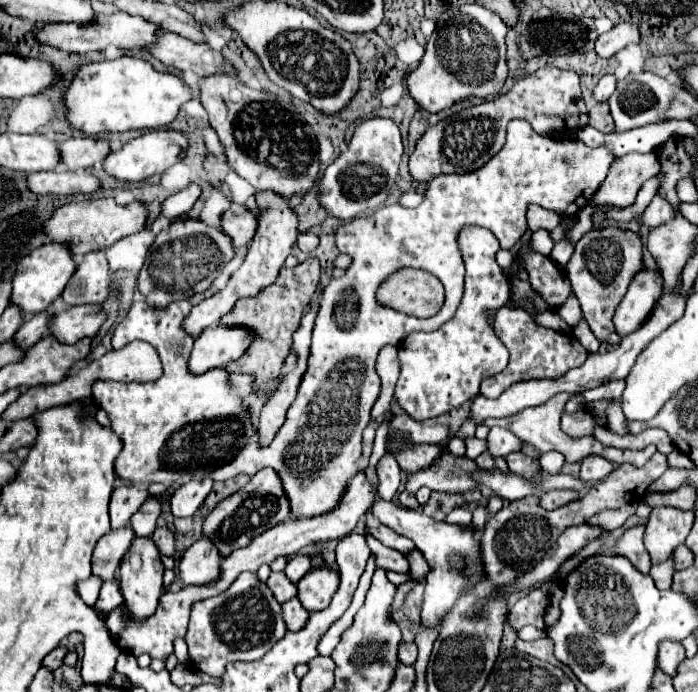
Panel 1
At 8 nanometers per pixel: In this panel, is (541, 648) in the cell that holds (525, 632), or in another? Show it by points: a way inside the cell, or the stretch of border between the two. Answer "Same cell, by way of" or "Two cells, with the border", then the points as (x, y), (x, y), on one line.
Two cells, with the border (519, 638), (525, 640), (526, 642), (531, 642), (531, 640), (540, 640), (541, 638), (548, 637)

